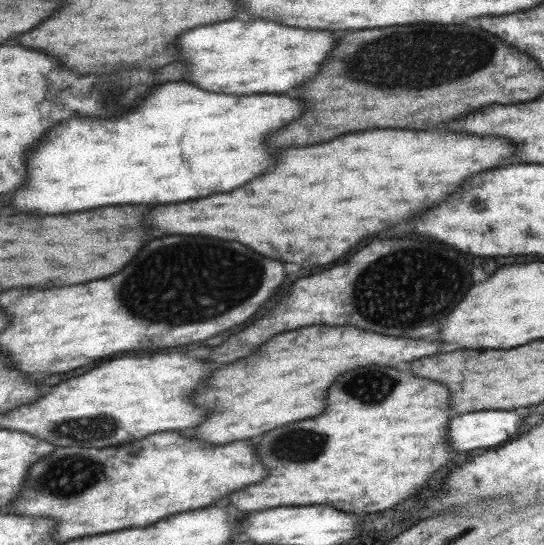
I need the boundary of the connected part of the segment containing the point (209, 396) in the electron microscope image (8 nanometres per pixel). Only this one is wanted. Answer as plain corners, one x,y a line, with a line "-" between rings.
313,324
293,328
291,331
269,337
255,357
235,361
235,365
215,369
211,381
195,395
195,401
209,407
211,413
203,425
189,429
195,438
225,445
239,439
255,437
275,425
287,425
299,419
313,419
325,409
325,391
341,373
365,365
397,365
401,361
415,361
437,353
439,341
383,337
371,331
361,331
355,326
324,326

